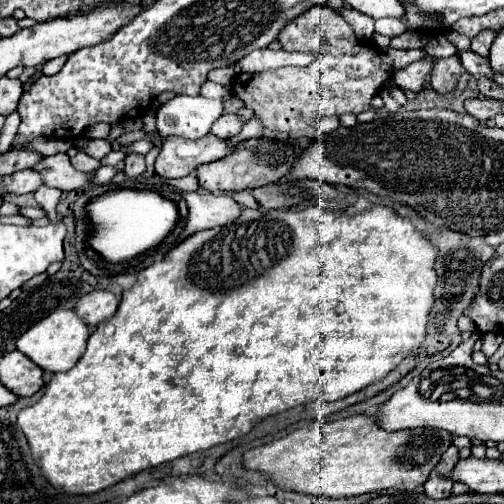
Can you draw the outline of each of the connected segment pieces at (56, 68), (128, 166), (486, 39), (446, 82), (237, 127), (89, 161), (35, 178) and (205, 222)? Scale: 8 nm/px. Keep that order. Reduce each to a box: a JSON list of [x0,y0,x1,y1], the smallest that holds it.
[[42,56,68,76],[124,154,146,178],[472,30,496,58],[431,56,462,94],[212,114,246,138],[70,152,100,172],[2,168,42,194],[182,192,244,236]]

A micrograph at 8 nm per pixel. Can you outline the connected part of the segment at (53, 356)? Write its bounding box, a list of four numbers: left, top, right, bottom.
[16,310,90,372]

